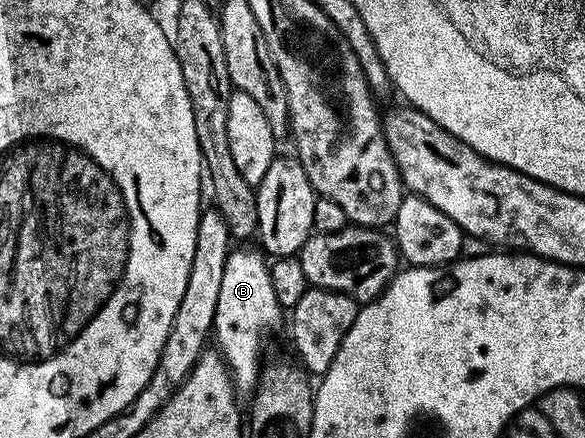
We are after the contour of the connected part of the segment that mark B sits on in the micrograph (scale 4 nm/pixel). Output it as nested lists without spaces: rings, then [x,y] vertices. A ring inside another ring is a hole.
[[[251,247],[232,248],[227,255],[225,275],[221,275],[221,295],[217,295],[217,311],[213,326],[214,344],[215,341],[219,344],[216,345],[218,352],[223,354],[223,360],[227,362],[227,367],[231,371],[231,380],[235,382],[235,388],[240,394],[250,394],[254,390],[259,382],[261,362],[264,360],[263,348],[266,347],[267,340],[285,325],[285,311],[277,303],[277,295],[273,292],[268,258],[258,248],[255,248],[256,250],[247,248]]]

